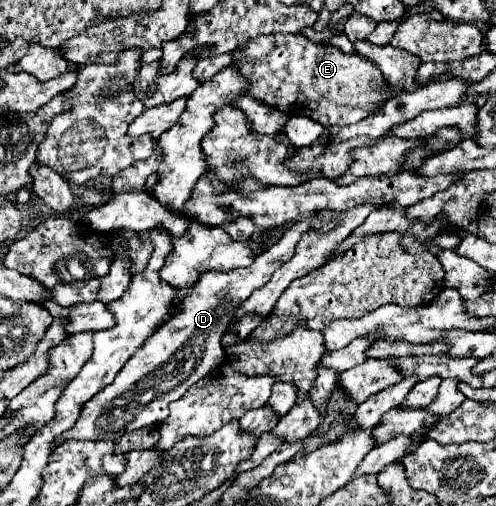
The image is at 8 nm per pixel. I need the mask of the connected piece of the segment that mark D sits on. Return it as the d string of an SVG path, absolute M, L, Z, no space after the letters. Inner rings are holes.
M313 215L309 219L296 221L285 230L282 236L257 257L257 264L232 272L212 272L204 274L196 286L188 288L188 298L180 306L180 314L174 314L164 326L160 326L146 342L132 354L126 366L120 370L116 380L92 396L80 412L76 424L56 438L54 446L60 446L64 440L82 438L82 440L118 440L128 432L134 432L142 426L160 424L168 418L168 404L182 398L184 392L212 372L224 356L222 336L226 334L228 322L232 320L232 310L240 306L254 290L262 288L272 274L288 262L294 255L301 236L308 230L330 232L334 224Z

